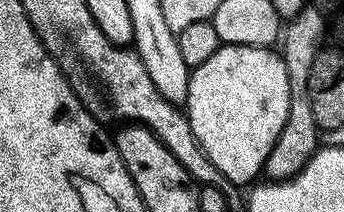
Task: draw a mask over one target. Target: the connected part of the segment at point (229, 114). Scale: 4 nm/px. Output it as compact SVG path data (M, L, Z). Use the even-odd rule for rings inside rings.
M223 44L202 66L189 75L187 117L197 137L200 153L215 164L227 180L244 184L265 169L265 161L272 146L284 129L289 110L288 72L280 53L263 46L231 46Z

